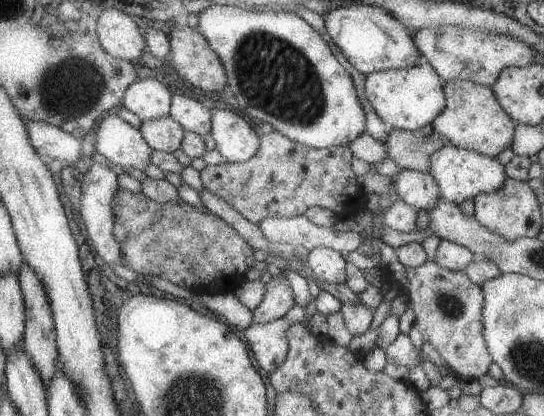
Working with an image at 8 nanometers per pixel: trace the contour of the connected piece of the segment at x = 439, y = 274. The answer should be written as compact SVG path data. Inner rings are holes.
M434 261L405 268L404 277L408 281L408 289L402 293L406 303L412 305L415 315L413 323L422 339L432 344L457 379L478 379L486 374L491 359L480 323L483 305L481 286L472 283L463 271L444 269Z

